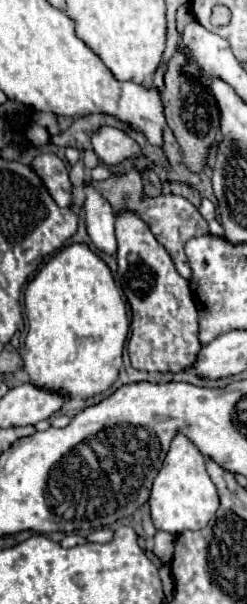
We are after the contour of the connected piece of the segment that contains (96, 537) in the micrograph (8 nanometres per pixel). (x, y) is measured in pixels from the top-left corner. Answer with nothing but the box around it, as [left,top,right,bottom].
[87,528,113,543]

